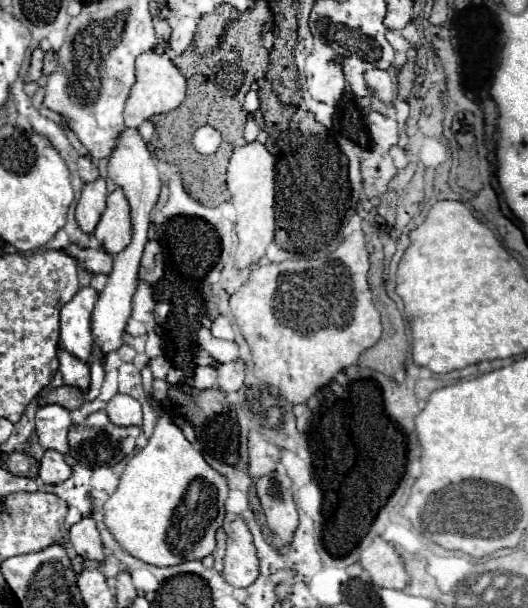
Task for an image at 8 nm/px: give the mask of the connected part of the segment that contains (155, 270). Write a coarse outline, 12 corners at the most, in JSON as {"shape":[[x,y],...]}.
{"shape":[[148,242],[140,262],[140,280],[154,284],[164,274],[162,248]]}

